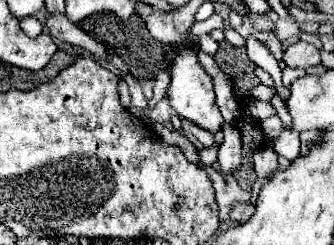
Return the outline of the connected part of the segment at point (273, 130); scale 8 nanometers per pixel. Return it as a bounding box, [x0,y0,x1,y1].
[261,115,282,138]

